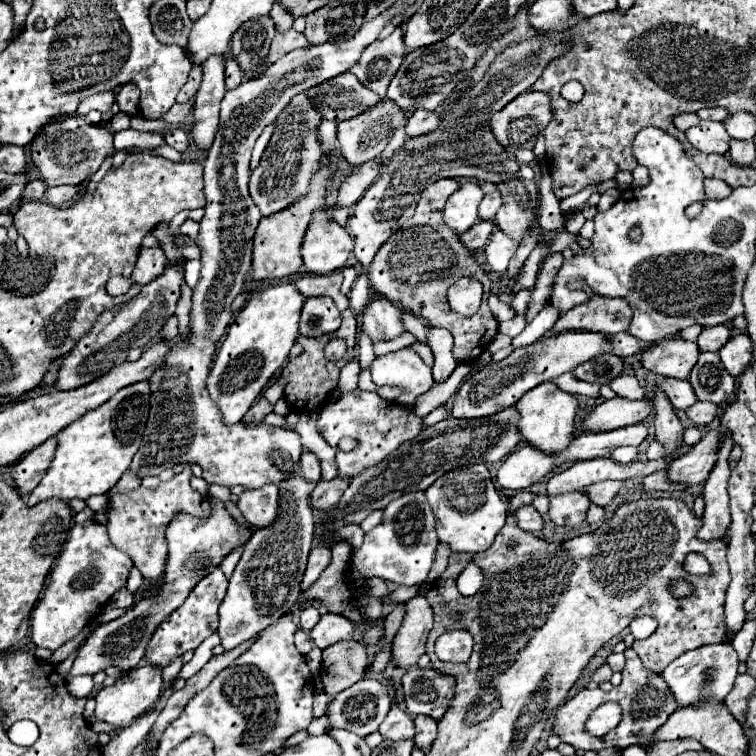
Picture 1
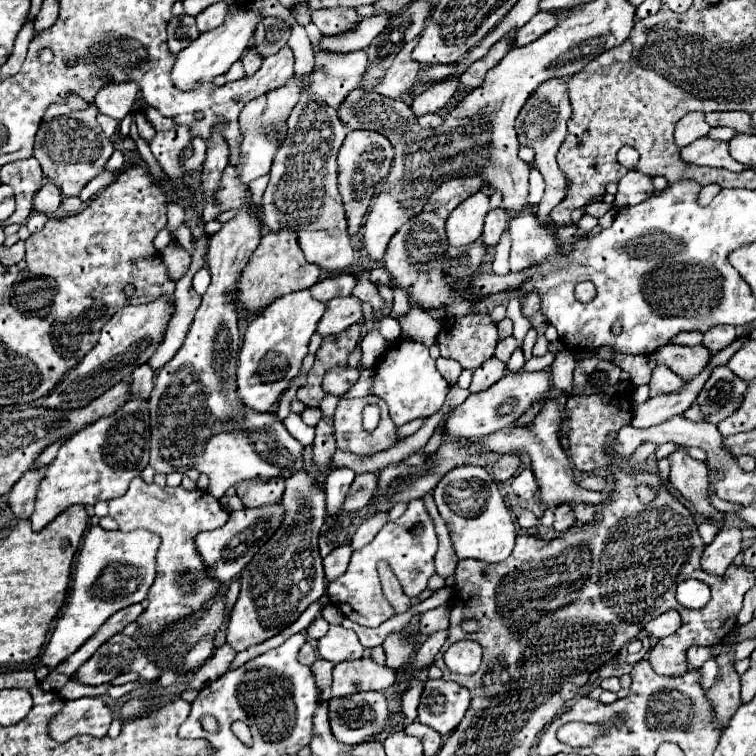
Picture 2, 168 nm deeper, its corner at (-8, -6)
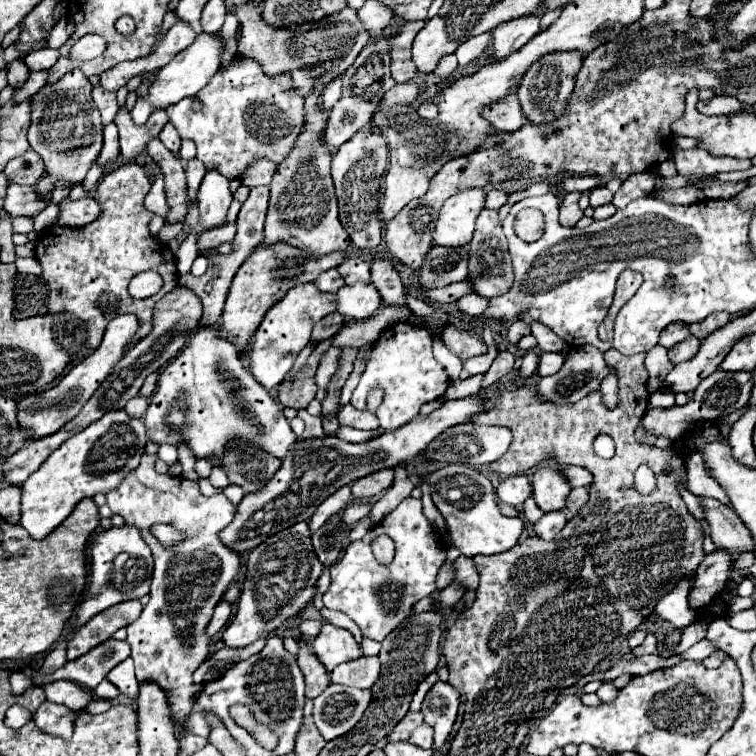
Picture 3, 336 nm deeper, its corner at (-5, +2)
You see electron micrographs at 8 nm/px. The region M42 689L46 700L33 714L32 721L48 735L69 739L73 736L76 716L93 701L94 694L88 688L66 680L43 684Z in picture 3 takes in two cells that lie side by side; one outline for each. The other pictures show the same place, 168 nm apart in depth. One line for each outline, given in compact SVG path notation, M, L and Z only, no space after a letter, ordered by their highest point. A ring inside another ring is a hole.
M58 680L43 684L42 689L46 695L46 700L62 704L73 712L82 712L87 708L87 704L93 701L94 694L72 681Z
M45 700L33 714L32 721L48 735L69 739L73 736L74 720L77 715L78 712L67 709L65 705Z

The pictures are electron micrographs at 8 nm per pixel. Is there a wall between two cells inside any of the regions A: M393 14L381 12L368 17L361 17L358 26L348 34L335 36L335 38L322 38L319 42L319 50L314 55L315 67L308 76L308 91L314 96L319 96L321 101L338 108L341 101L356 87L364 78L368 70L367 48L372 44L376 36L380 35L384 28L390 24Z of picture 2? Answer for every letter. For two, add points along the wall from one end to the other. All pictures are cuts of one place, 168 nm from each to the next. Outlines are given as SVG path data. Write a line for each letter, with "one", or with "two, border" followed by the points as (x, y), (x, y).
A: two, border (366, 49), (360, 48), (349, 51), (319, 50)

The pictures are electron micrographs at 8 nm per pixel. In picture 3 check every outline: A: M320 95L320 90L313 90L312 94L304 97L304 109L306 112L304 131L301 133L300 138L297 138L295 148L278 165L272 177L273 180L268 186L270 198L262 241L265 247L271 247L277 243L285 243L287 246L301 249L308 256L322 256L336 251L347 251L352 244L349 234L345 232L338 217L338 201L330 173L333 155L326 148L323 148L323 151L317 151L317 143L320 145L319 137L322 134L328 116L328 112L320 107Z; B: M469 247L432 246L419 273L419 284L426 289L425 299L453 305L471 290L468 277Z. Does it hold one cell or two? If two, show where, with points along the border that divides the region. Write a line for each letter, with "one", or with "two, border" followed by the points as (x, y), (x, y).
A: one
B: two, border (466, 279), (446, 284), (427, 290)

